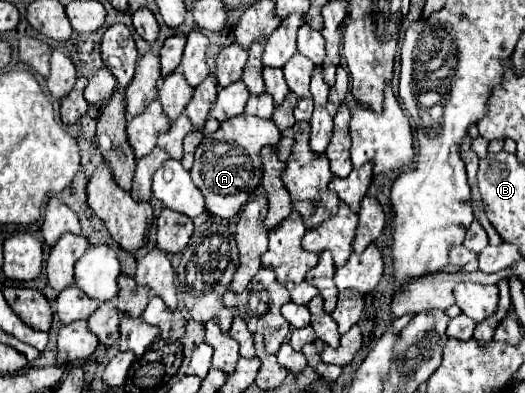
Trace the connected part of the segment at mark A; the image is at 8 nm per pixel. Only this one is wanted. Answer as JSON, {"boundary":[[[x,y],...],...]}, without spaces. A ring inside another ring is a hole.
{"boundary":[[[248,114],[228,118],[216,132],[208,134],[208,138],[204,138],[204,142],[200,142],[200,146],[196,148],[194,166],[190,170],[194,184],[206,198],[206,212],[218,218],[232,218],[234,214],[238,214],[262,180],[262,146],[276,146],[278,142],[280,130],[272,120]]]}

